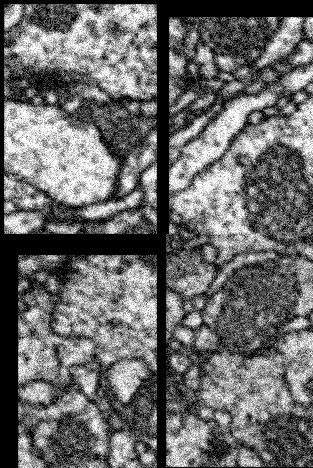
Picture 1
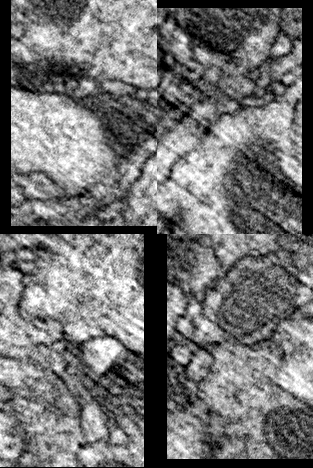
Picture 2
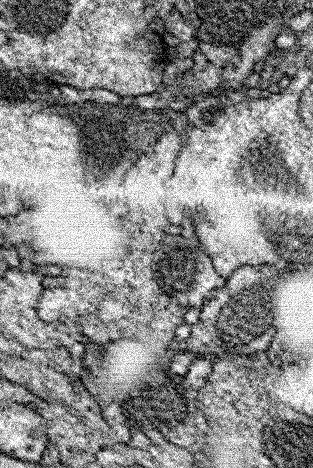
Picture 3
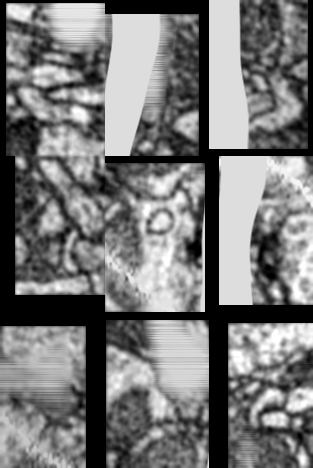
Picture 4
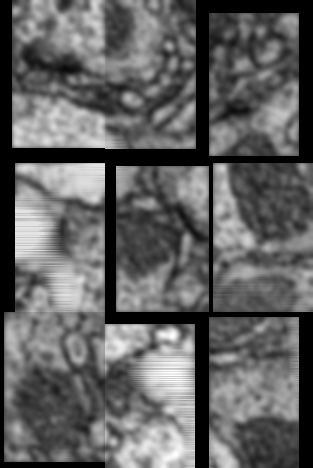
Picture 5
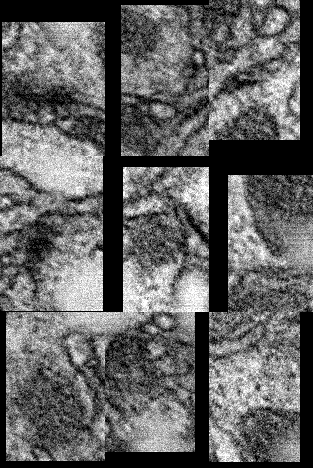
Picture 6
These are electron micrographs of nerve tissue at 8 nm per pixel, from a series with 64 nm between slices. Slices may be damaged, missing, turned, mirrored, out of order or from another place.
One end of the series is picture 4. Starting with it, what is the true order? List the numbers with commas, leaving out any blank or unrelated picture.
4, 3, 2, 1, 6, 5

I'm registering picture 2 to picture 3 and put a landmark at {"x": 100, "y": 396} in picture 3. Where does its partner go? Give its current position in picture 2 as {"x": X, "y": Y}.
{"x": 79, "y": 393}

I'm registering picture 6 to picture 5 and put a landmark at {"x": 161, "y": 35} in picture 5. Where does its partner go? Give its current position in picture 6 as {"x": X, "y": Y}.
{"x": 190, "y": 47}

